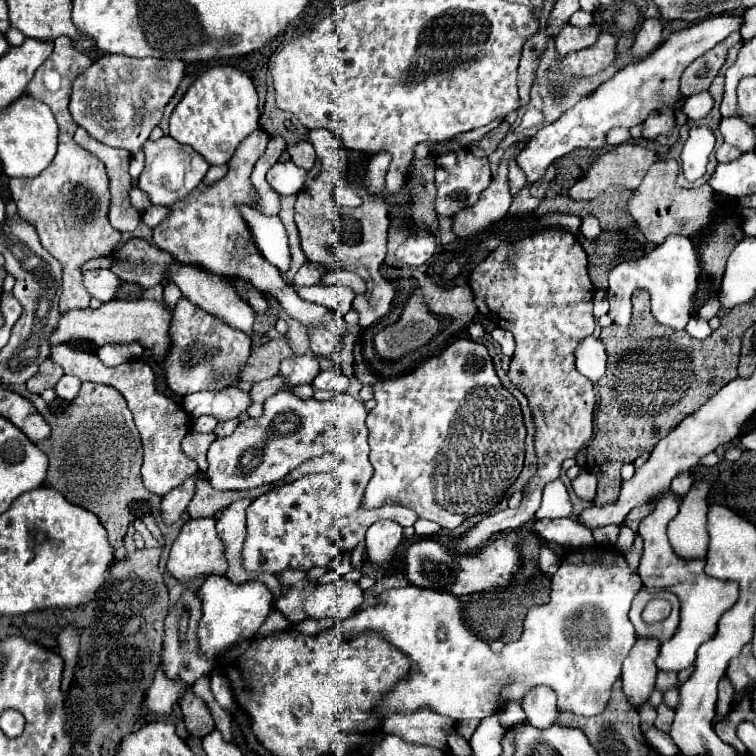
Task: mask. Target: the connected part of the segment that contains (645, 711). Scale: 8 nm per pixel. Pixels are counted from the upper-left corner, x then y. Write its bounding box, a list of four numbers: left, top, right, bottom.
[640,704,656,732]

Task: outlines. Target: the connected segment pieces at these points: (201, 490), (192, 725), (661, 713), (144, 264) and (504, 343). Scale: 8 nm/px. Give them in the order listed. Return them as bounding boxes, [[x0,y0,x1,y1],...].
[[188,478,278,518],[180,690,214,738],[656,702,674,732],[110,240,178,288],[490,328,514,356]]

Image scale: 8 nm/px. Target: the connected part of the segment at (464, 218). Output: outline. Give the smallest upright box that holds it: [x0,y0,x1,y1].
[452,140,520,238]

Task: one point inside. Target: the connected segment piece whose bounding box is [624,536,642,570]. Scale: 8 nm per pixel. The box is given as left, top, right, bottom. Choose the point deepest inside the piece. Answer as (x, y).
(632, 556)

